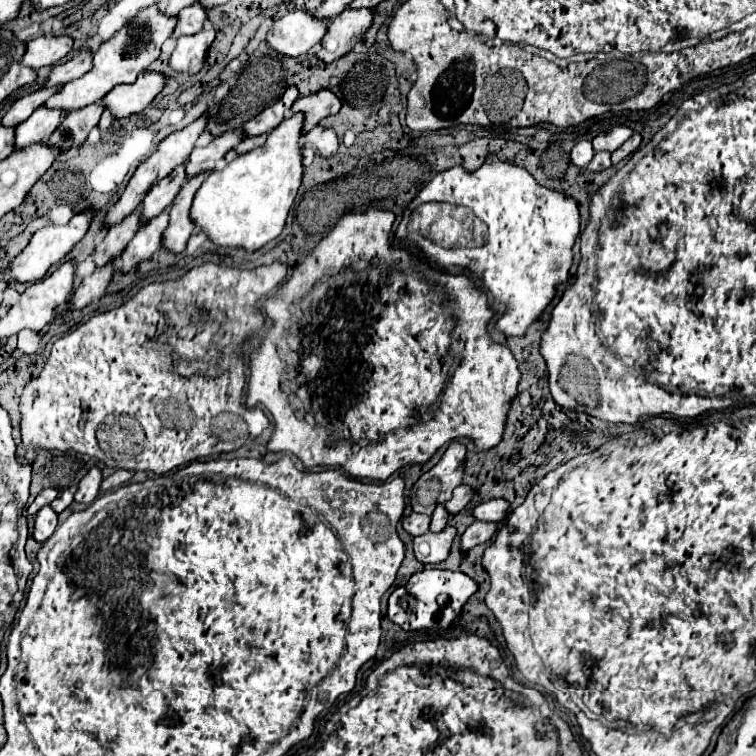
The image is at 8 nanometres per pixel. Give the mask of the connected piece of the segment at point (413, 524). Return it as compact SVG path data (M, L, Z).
M411 513L409 517L403 519L403 529L417 537L417 535L423 535L429 531L429 523L431 523L431 517L429 515L423 515L423 513Z

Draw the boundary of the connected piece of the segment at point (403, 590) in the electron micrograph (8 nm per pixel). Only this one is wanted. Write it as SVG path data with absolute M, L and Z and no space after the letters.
M427 569L415 573L407 585L397 587L389 597L387 617L399 625L403 631L419 631L419 629L449 629L455 621L459 621L463 613L463 605L469 601L473 593L477 593L477 581L461 571L447 569Z

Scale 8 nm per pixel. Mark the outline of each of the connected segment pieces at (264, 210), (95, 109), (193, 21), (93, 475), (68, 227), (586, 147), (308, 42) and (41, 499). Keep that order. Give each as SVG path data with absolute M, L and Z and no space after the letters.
M301 113L283 119L279 127L267 133L267 143L261 149L239 155L223 171L213 171L203 181L191 207L191 219L215 245L245 247L251 253L279 237L303 177L303 155L299 145L303 121L305 115Z
M93 103L79 111L65 115L65 119L59 123L59 127L51 133L47 145L57 147L61 153L65 153L71 147L81 147L85 143L89 131L99 123L101 113L103 113L101 103Z
M193 3L189 7L185 7L179 15L177 15L177 27L173 29L171 39L179 39L181 35L193 35L197 31L201 31L201 25L205 21L205 9L199 3Z
M93 467L79 483L79 491L75 493L75 501L79 503L93 503L97 497L99 497L99 487L101 487L101 481L103 481L103 475L101 475L101 469L99 467Z
M87 207L85 211L81 211L81 213L77 213L77 215L73 215L71 217L71 221L69 223L65 223L65 225L47 225L47 227L43 227L43 229L39 229L35 235L33 235L33 239L29 241L29 245L13 259L13 263L3 271L3 279L11 279L11 281L19 281L19 283L35 283L35 281L39 281L45 273L47 273L47 269L53 265L53 263L57 263L59 259L63 259L73 247L75 247L75 243L79 243L81 239L83 239L83 235L87 233L87 229L89 229L89 223L91 223L91 219L93 219L93 207Z
M579 141L571 151L571 163L577 167L587 167L589 161L593 159L593 155L595 155L593 143L591 141Z
M297 9L287 13L273 25L267 35L267 43L281 55L299 57L319 45L327 29L329 19L319 19L305 9Z
M43 489L43 491L37 495L37 499L27 507L27 513L29 513L29 515L35 515L41 507L45 507L45 505L49 505L53 499L57 499L57 495L59 495L57 489Z

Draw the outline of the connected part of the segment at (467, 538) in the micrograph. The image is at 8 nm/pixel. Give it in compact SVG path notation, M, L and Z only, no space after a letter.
M473 523L473 525L469 525L467 527L467 531L463 533L463 537L461 537L461 549L463 551L469 551L469 549L473 549L475 545L479 545L479 543L485 543L485 541L489 541L493 535L497 533L497 523Z

